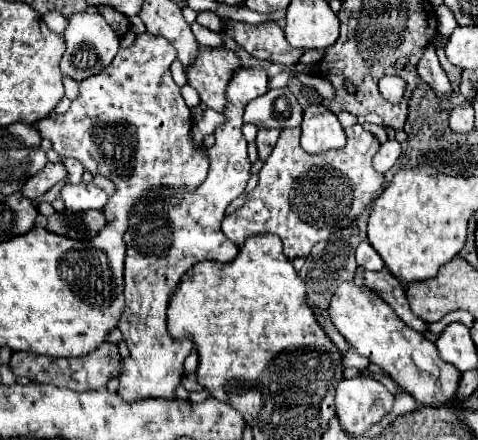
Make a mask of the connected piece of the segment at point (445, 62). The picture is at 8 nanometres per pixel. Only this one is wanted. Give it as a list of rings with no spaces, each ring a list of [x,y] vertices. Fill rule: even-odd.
[[[449,36],[443,37],[444,43],[443,46],[437,48],[436,54],[438,56],[439,62],[443,69],[445,70],[447,77],[450,81],[451,87],[454,91],[459,92],[459,87],[461,83],[461,75],[462,75],[462,69],[452,65],[449,60],[446,58],[445,55],[445,45],[447,44],[449,40]]]

